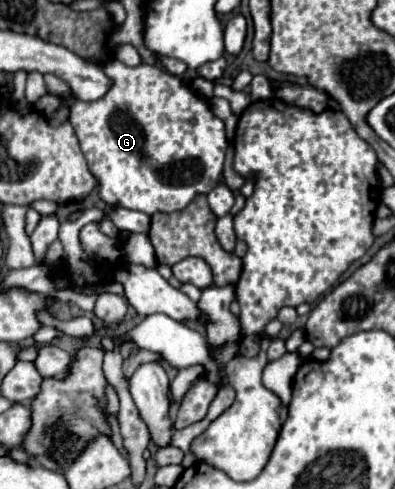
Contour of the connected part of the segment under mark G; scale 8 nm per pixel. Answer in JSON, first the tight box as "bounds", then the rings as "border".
{"bounds":[70,58,228,214],"border":[[[114,58],[100,64],[100,68],[112,80],[108,94],[96,102],[78,100],[70,108],[72,126],[80,140],[80,148],[88,160],[92,176],[98,182],[100,200],[110,208],[120,206],[146,214],[170,214],[184,210],[198,194],[208,194],[220,182],[228,146],[224,122],[212,114],[208,102],[198,98],[182,78],[158,66],[140,64],[130,68]]]}

